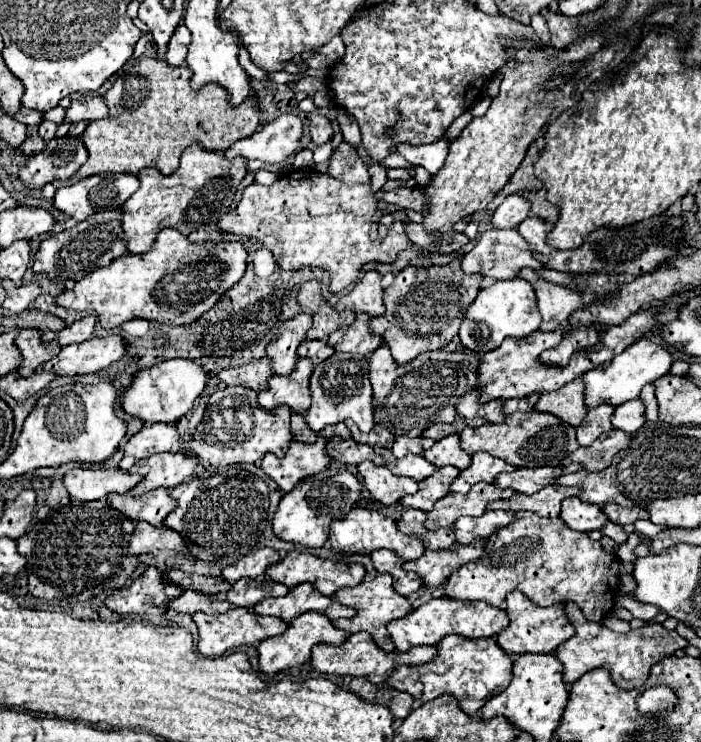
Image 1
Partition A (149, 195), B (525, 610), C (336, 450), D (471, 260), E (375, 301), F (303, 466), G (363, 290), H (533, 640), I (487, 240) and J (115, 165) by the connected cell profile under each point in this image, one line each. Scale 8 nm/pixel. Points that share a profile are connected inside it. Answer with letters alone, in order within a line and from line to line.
A
B H
C
D I
E G
F
J

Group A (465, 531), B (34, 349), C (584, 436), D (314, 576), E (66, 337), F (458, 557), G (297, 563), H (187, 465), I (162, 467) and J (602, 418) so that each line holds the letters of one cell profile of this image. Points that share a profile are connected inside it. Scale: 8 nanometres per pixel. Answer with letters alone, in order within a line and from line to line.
A
B
C J
D G
E
F
H I

